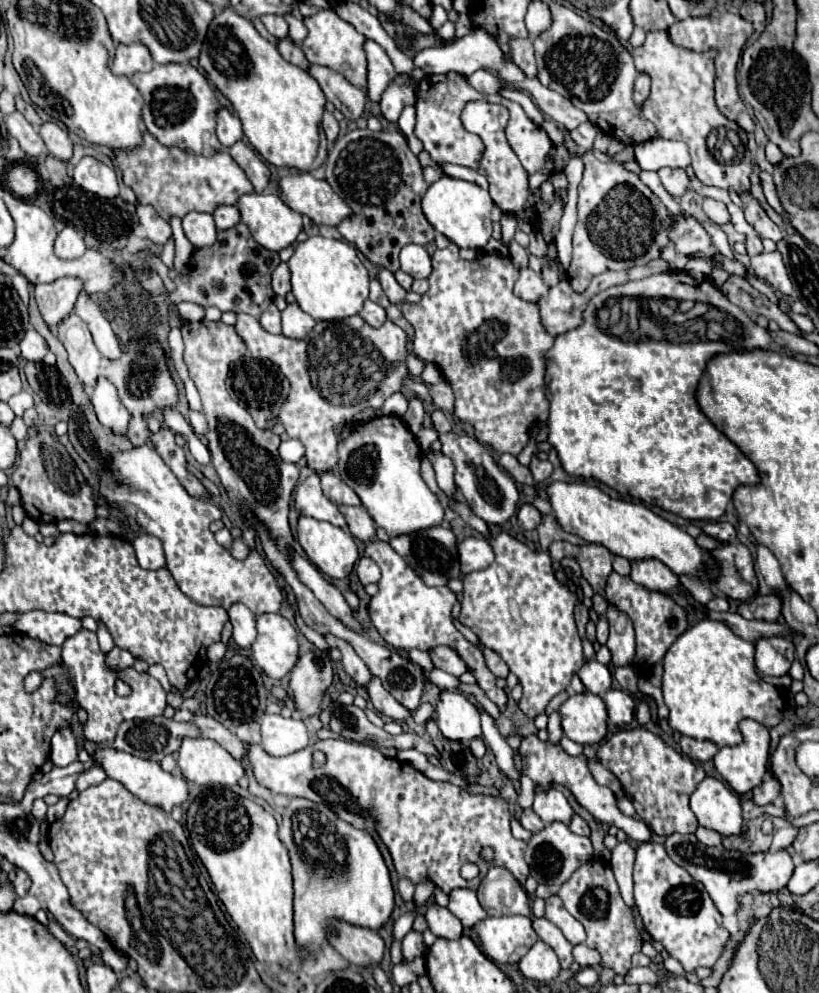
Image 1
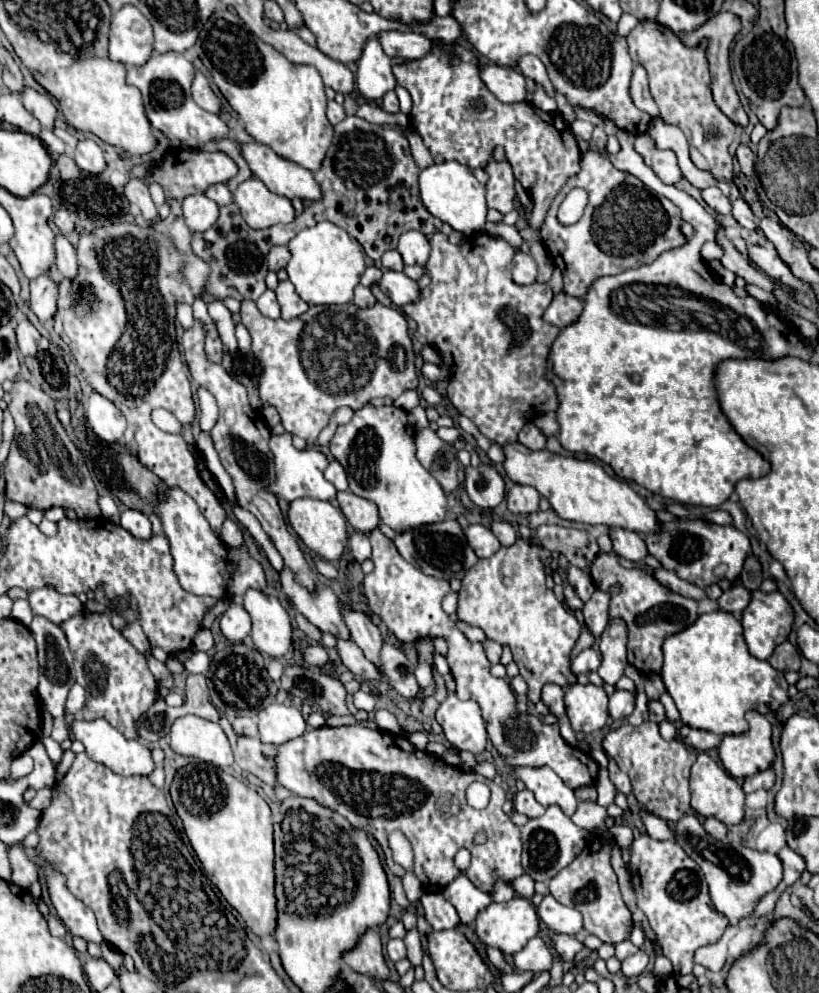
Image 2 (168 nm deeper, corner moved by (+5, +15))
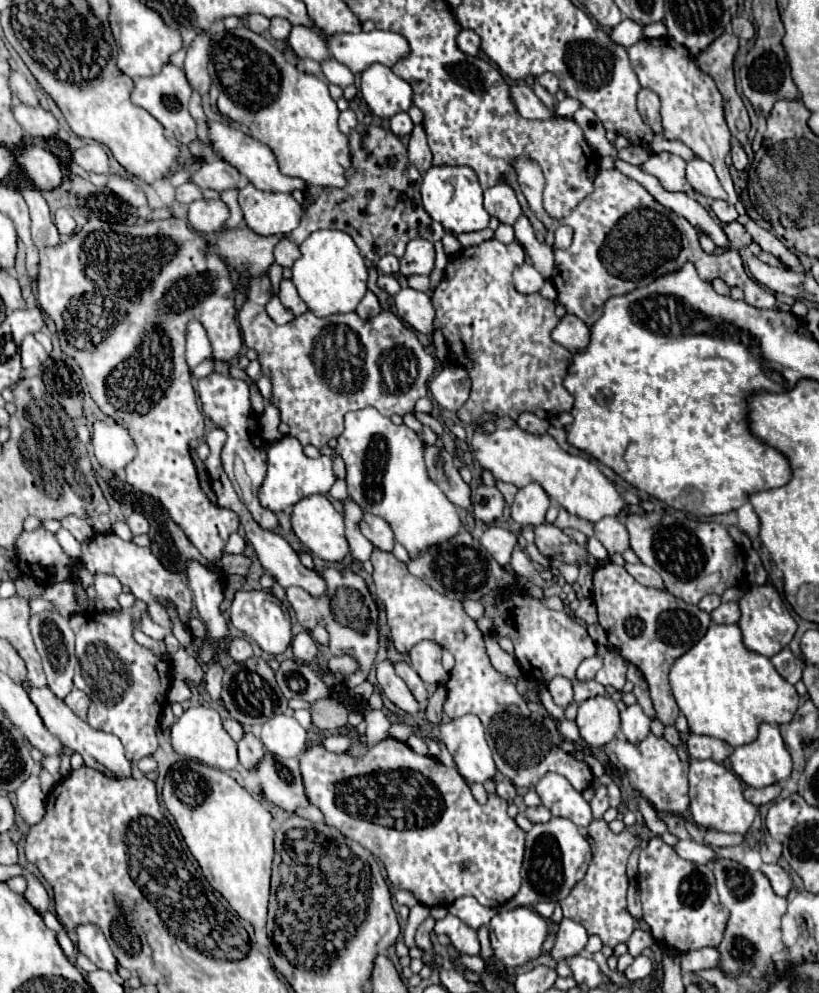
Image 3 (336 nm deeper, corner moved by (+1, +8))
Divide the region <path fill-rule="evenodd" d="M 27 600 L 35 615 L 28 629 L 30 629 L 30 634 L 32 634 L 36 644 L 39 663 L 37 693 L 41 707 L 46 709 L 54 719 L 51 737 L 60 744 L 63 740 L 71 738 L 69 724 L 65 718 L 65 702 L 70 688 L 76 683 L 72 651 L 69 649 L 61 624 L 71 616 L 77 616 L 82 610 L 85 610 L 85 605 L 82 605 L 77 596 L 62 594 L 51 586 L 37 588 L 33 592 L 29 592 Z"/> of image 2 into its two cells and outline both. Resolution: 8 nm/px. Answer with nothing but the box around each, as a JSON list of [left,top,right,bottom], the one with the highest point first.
[[27,586,85,625],[28,615,76,744]]

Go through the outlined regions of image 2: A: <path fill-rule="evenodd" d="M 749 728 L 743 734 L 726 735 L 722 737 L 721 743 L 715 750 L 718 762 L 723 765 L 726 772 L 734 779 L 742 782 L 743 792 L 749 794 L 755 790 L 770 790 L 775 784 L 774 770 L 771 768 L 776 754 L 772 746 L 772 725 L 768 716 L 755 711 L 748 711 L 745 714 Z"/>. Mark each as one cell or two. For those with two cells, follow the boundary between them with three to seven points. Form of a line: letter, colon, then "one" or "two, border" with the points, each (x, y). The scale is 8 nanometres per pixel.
A: two, border (770, 766), (768, 769), (763, 769), (753, 775), (746, 776), (741, 781)

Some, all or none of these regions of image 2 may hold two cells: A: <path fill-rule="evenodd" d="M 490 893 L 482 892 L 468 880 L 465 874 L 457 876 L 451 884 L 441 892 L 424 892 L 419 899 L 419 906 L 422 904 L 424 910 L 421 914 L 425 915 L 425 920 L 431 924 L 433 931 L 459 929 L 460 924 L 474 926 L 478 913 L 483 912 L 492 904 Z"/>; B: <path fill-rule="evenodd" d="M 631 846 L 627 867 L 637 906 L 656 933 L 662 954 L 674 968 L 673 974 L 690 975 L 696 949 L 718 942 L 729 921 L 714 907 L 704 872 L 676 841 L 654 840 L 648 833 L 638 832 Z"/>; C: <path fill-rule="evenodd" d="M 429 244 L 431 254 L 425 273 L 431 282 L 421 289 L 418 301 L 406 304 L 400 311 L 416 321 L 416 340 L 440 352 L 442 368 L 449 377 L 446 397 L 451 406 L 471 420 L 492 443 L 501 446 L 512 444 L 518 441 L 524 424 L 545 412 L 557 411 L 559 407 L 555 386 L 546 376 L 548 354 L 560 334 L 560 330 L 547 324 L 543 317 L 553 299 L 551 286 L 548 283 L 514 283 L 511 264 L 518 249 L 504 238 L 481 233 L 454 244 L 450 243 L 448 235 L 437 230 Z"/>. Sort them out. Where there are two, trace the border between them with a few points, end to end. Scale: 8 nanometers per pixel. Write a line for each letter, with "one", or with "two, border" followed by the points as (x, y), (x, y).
A: two, border (442, 893), (443, 897), (457, 912), (461, 922)
B: one
C: one

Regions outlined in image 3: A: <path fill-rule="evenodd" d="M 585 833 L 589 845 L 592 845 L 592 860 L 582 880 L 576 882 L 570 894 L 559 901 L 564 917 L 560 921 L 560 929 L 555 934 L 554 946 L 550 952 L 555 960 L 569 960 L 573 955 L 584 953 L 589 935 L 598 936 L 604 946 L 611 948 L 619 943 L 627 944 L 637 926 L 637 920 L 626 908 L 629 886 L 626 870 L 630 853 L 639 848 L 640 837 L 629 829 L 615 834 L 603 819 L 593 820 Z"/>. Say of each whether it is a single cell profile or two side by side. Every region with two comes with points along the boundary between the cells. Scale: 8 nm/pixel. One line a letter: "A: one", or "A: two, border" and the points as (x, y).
A: two, border (564, 917), (572, 918), (579, 922), (588, 936)

